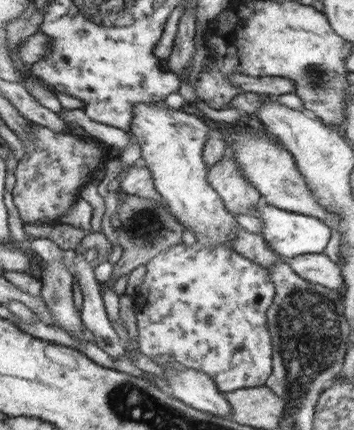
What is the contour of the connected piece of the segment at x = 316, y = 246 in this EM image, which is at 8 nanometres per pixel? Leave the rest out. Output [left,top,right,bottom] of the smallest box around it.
[252,202,334,259]

